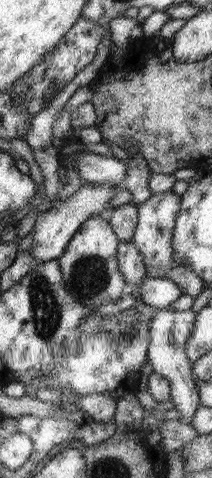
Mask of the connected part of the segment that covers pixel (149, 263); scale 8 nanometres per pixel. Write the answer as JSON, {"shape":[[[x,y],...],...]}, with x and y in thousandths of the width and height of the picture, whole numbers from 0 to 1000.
{"shape":[[[816,397],[717,406],[646,433],[646,444],[646,475],[623,506],[675,536],[693,579],[788,579],[797,567],[849,554],[816,544],[807,519],[821,475],[849,444],[849,410]]]}

